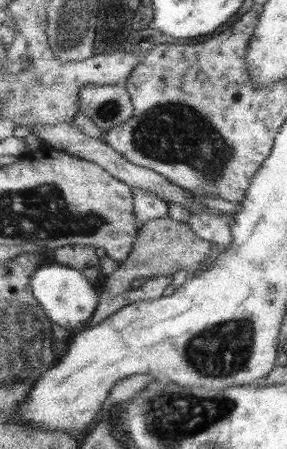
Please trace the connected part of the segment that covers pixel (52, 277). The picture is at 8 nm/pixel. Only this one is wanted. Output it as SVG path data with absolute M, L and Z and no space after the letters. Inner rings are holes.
M52 255L33 274L32 286L34 295L41 302L50 321L65 328L72 335L84 330L100 304L99 286L94 285L82 270L60 264Z

